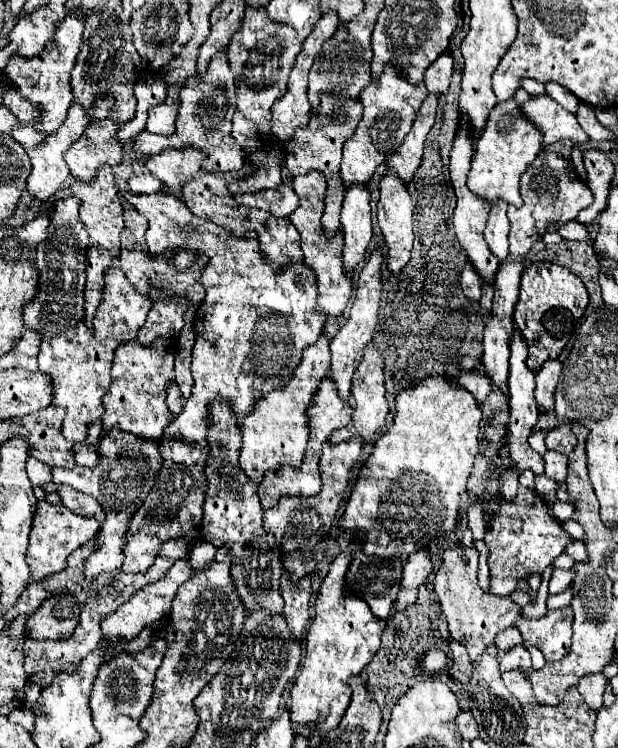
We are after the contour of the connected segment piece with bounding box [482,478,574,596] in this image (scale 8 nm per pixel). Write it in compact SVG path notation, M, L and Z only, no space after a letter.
M492 478L492 480L488 482L488 488L486 488L482 500L488 502L488 500L492 500L494 496L500 498L500 510L498 510L494 516L488 516L488 532L486 532L486 538L484 538L484 542L486 542L488 548L490 548L490 558L488 558L488 562L490 562L490 592L492 592L492 594L498 594L498 596L508 596L508 594L512 594L512 592L516 590L518 580L524 580L526 574L532 574L532 572L540 574L548 564L552 564L552 562L566 550L566 546L568 546L574 538L572 538L560 524L556 524L556 522L548 516L548 508L546 508L546 504L544 504L544 500L540 498L538 492L534 492L534 490L530 490L530 488L520 488L520 490L518 490L518 496L516 496L512 502L506 502L506 500L502 498L498 478Z

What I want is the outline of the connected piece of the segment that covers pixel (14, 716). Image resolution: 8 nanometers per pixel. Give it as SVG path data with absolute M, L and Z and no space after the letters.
M28 708L12 710L12 712L8 714L8 718L10 718L14 724L20 724L22 728L26 728L28 732L34 730L34 714L32 714Z

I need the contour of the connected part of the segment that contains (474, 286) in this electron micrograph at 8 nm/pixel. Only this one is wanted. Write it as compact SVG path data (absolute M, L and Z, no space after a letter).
M466 262L464 270L462 270L460 284L462 284L462 290L464 290L464 294L466 294L470 300L480 300L482 278L478 278L478 274L476 274L474 266L470 266L470 262Z

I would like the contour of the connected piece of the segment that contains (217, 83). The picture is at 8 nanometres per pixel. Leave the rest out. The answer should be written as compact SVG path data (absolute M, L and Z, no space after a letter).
M226 52L216 54L210 60L210 66L206 68L206 74L202 78L190 76L186 80L186 86L180 90L180 110L176 118L176 132L172 136L154 136L150 132L140 132L134 138L134 160L158 154L166 148L186 148L196 146L206 152L204 170L216 174L216 172L230 172L240 170L244 166L242 148L232 138L232 114L236 110L236 90L234 90L234 72L230 70L230 62L226 58Z

